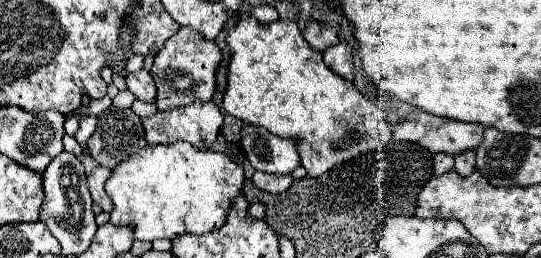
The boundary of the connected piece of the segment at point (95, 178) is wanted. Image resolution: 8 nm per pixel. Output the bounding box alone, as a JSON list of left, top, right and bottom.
[87,167,113,213]

